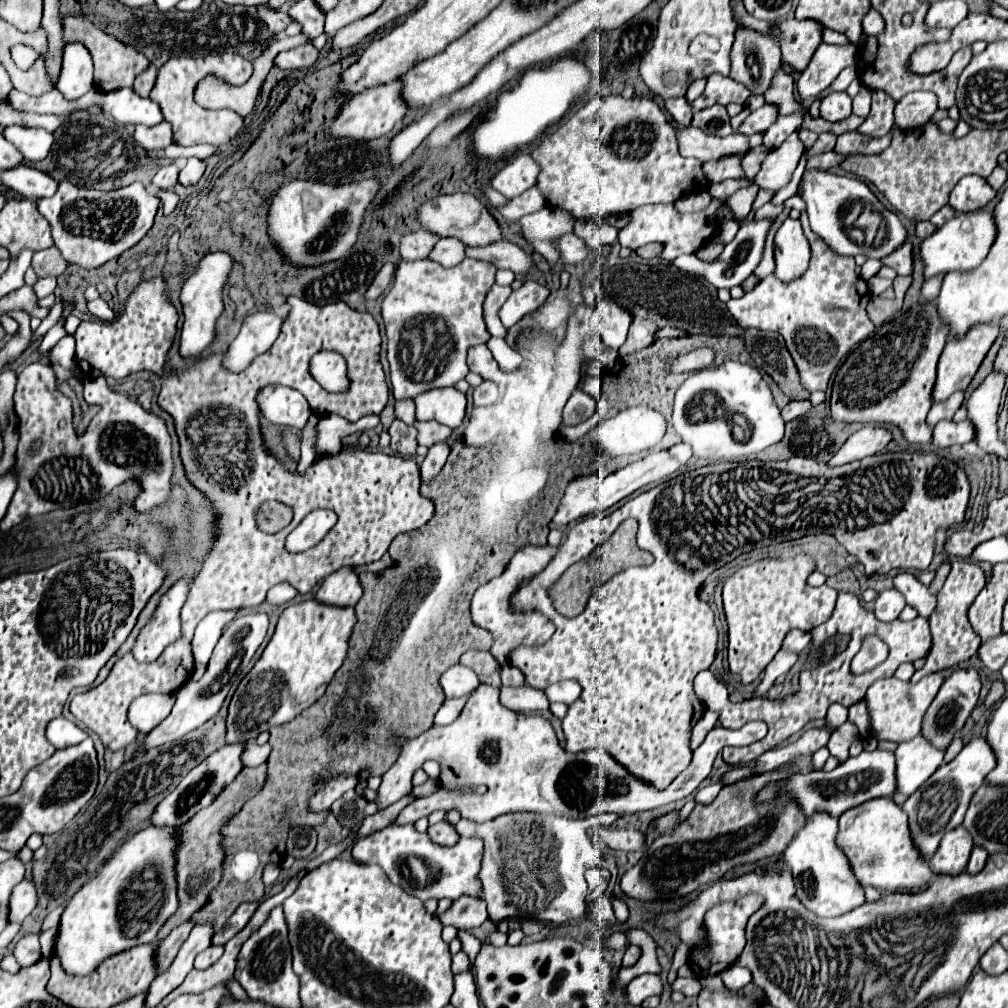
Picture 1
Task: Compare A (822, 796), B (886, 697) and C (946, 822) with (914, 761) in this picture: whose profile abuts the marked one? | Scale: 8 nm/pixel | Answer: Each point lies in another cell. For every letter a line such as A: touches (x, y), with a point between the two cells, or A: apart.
A: touches (894, 772)
B: touches (909, 739)
C: touches (926, 779)

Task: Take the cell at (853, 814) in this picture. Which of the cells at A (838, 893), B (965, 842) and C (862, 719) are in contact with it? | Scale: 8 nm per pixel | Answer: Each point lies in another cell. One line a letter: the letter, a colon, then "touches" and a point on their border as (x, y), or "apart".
A: touches (847, 855)
B: touches (930, 868)
C: apart

